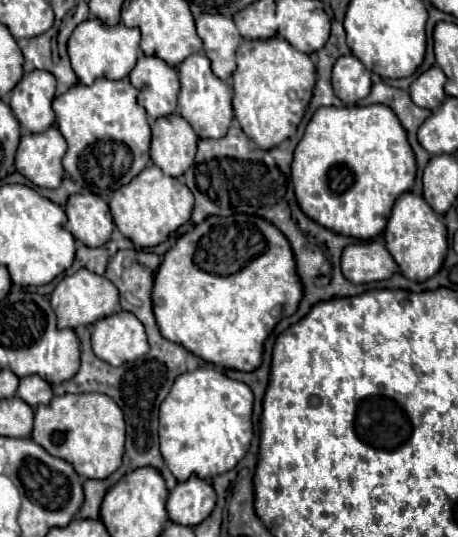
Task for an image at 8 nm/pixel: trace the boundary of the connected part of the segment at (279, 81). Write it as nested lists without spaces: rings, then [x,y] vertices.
[[[284,38],[244,40],[236,50],[236,72],[232,76],[234,118],[248,138],[260,148],[270,150],[296,132],[312,98],[314,84],[316,68],[310,56]]]

